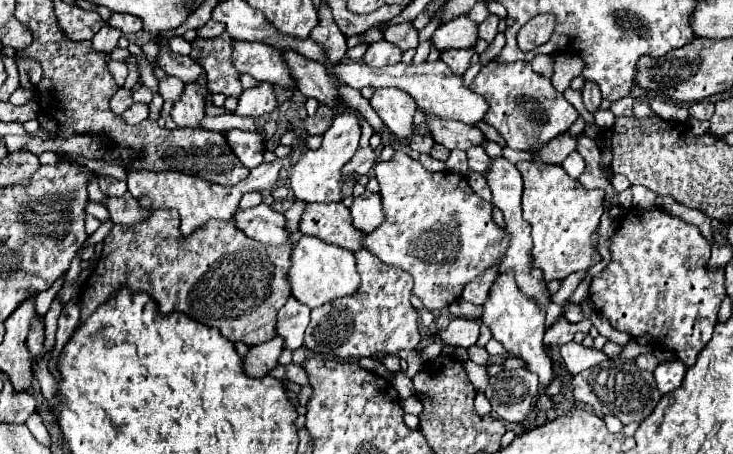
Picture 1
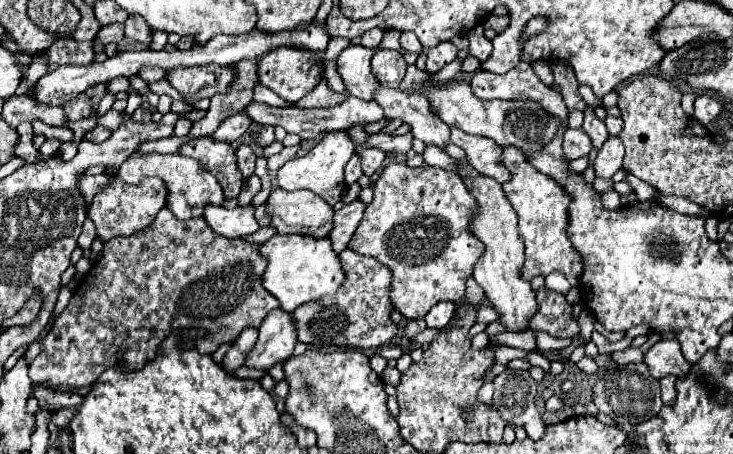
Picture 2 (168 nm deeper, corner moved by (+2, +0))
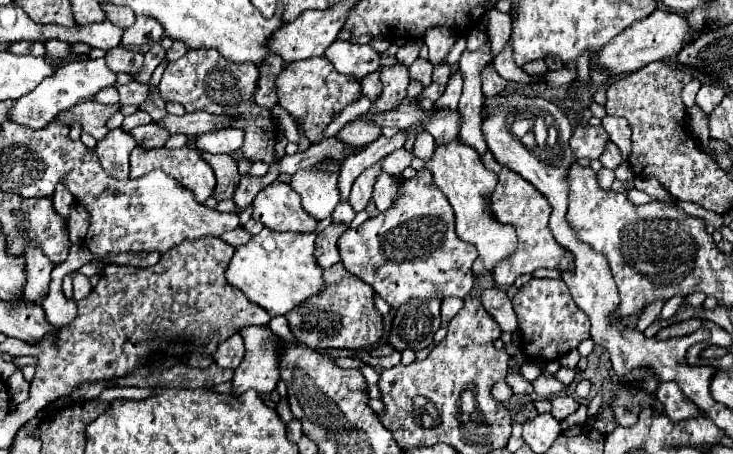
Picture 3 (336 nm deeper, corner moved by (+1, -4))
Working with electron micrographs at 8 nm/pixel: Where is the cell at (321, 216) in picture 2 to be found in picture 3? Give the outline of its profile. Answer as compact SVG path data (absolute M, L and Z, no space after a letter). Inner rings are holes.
M274 181L264 187L256 195L252 207L252 217L256 221L262 221L270 231L314 233L320 223L304 211L300 195L282 181Z

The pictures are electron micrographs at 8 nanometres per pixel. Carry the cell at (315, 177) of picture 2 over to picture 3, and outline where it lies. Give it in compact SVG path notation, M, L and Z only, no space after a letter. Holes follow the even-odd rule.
M328 159L310 165L302 171L296 171L296 175L292 175L290 179L290 187L302 197L304 209L312 217L326 219L332 215L334 207L340 201L338 175L340 175L340 165Z

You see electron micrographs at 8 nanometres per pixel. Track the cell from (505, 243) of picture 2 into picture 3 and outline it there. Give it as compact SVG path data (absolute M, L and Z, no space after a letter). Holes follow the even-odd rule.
M456 139L452 143L448 143L446 147L436 145L434 157L428 163L424 163L424 161L415 157L412 160L411 167L414 167L416 171L426 167L434 173L436 185L442 189L442 193L448 197L448 201L454 209L458 237L466 243L472 243L478 249L478 259L474 261L474 267L472 267L474 275L476 277L492 275L494 267L500 261L508 259L518 247L516 229L512 225L500 223L490 209L490 195L498 185L498 177L482 165L476 149L464 147L462 143L456 143Z

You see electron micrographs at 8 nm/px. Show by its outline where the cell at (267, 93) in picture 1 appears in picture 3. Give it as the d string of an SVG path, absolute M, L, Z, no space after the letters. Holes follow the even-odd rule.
M228 127L224 131L212 131L212 133L204 133L200 135L200 139L196 139L196 149L200 151L208 151L208 153L232 153L236 149L240 149L244 143L244 129L234 129Z

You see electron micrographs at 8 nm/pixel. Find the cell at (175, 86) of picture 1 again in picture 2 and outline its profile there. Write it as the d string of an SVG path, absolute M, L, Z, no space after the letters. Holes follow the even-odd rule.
M141 67L139 69L139 77L147 83L153 83L153 81L161 81L165 79L165 71L161 67Z

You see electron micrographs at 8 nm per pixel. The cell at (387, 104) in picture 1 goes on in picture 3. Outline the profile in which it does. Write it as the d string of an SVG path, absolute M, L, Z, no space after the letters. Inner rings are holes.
M334 41L324 53L338 73L350 75L362 81L368 73L380 69L380 53L370 45L358 45L354 41Z

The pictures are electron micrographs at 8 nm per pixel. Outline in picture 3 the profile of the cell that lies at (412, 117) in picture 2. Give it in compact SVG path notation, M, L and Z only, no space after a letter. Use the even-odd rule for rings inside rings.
M378 73L368 75L368 79L364 79L364 83L360 83L360 85L362 85L362 93L364 93L372 103L376 103L376 97L382 92L382 83L380 77L378 77Z

